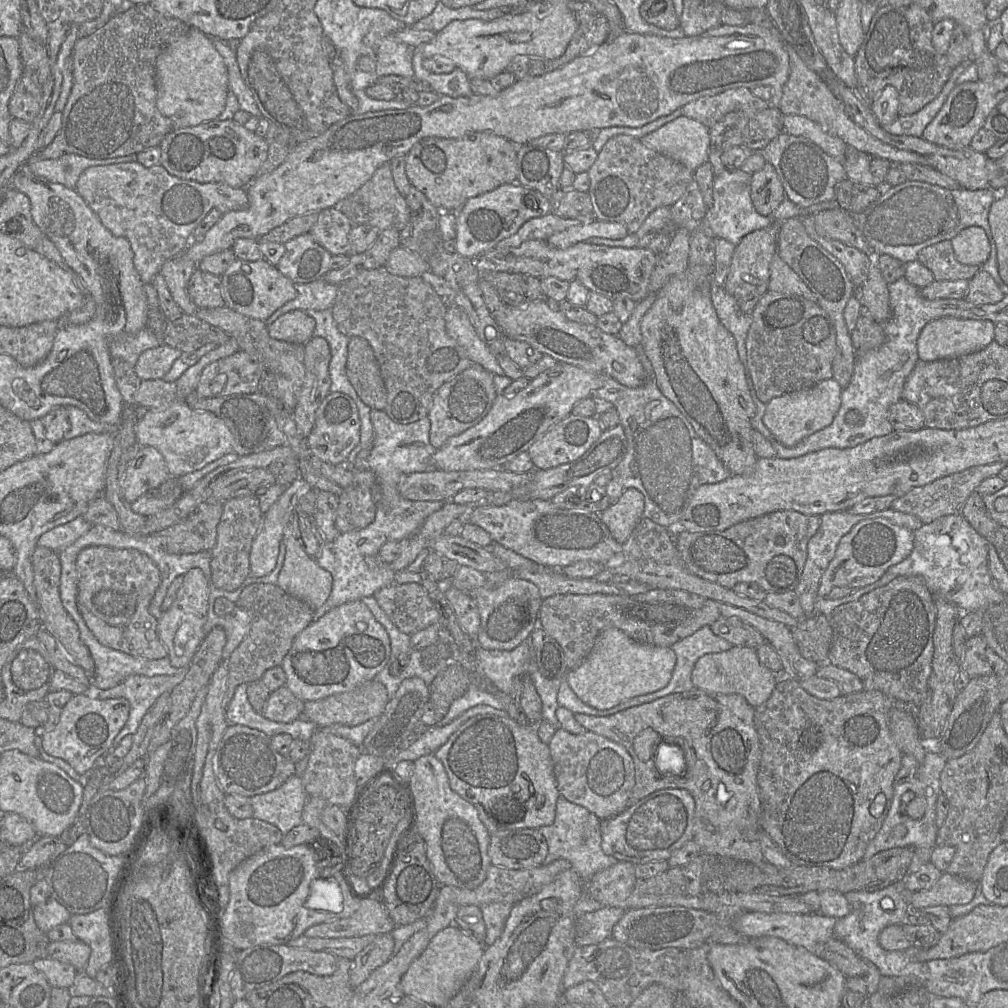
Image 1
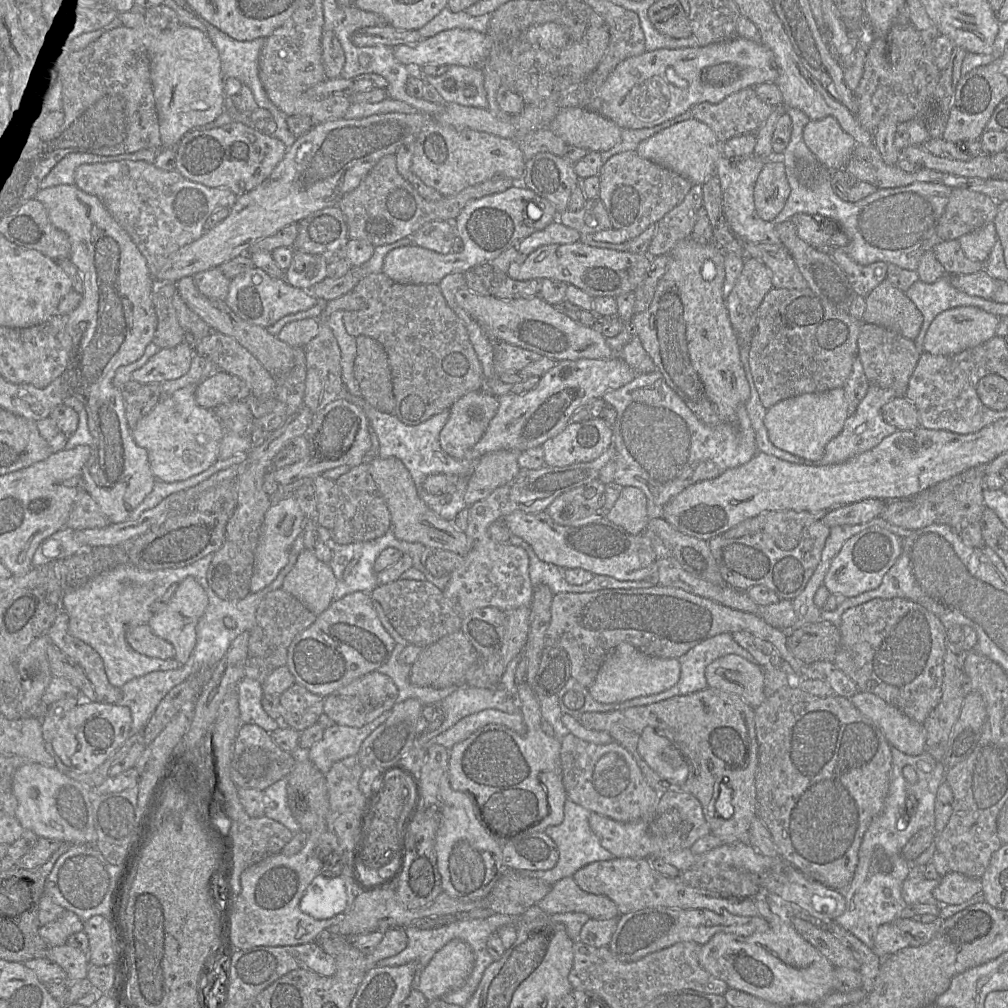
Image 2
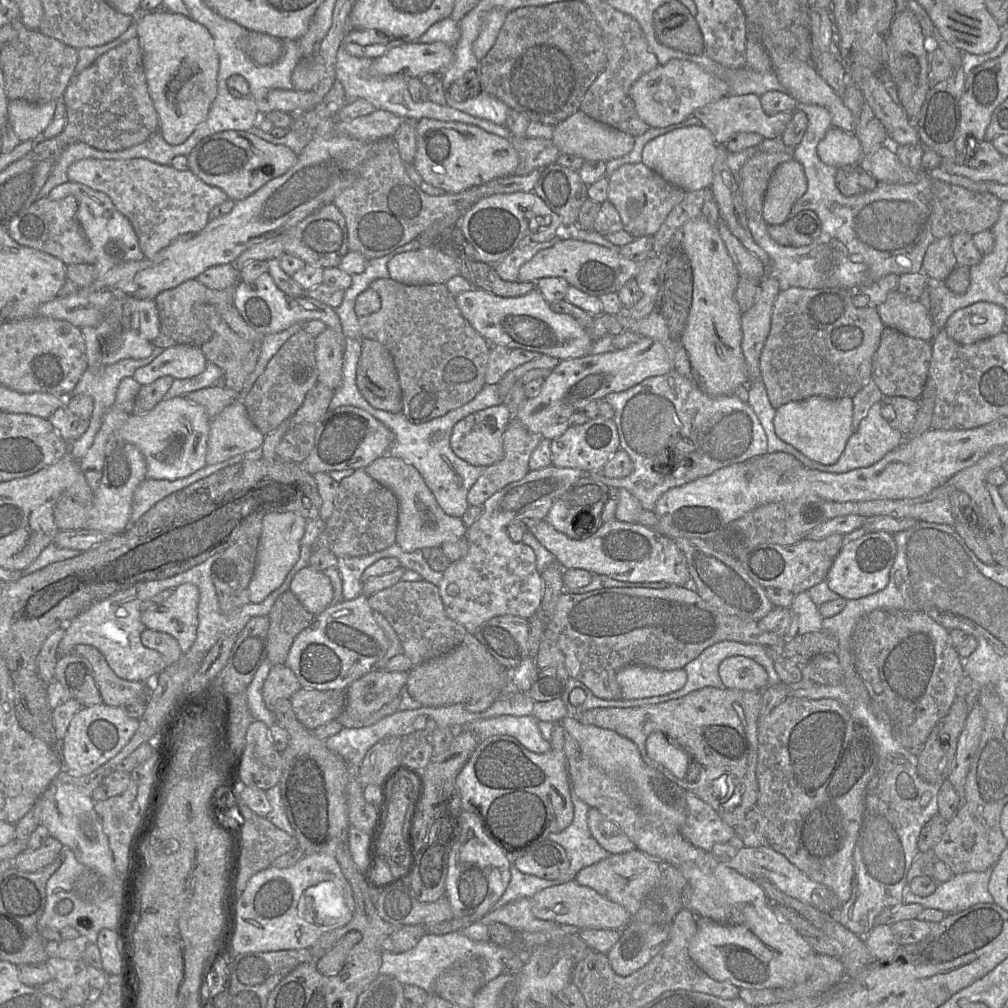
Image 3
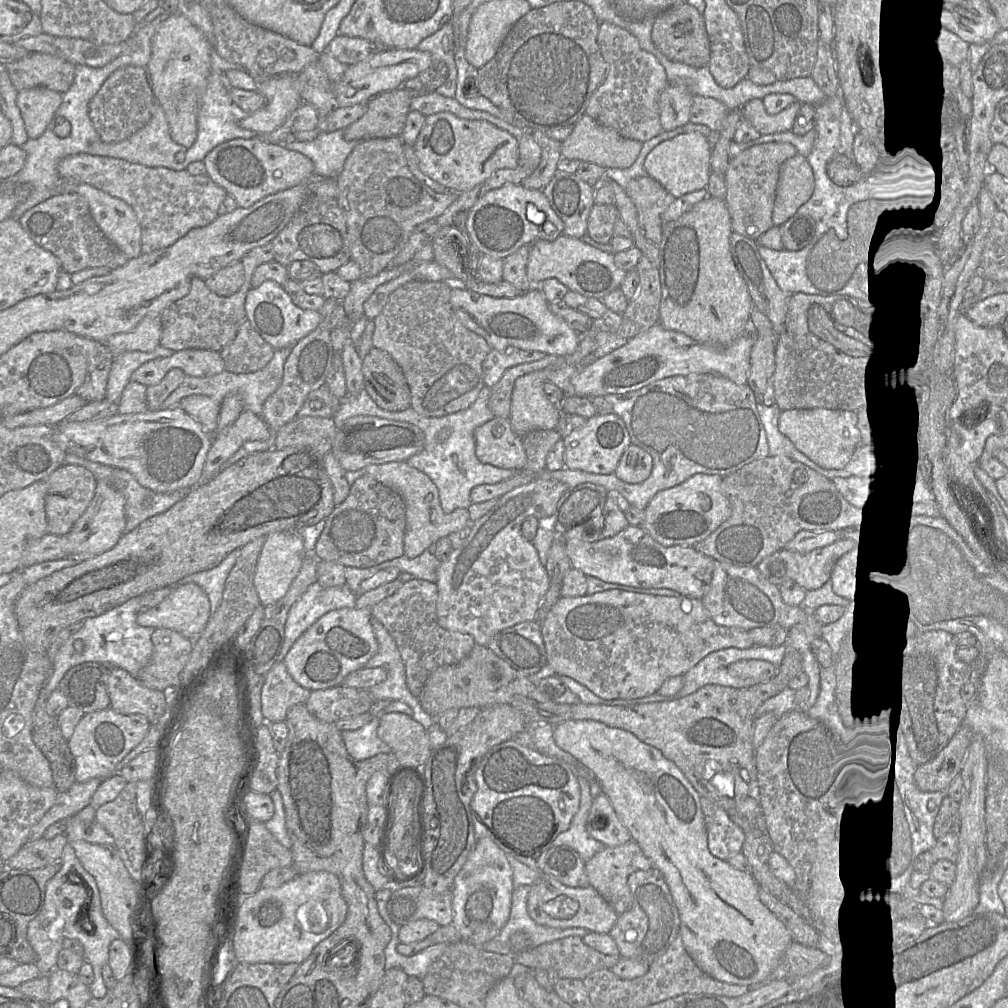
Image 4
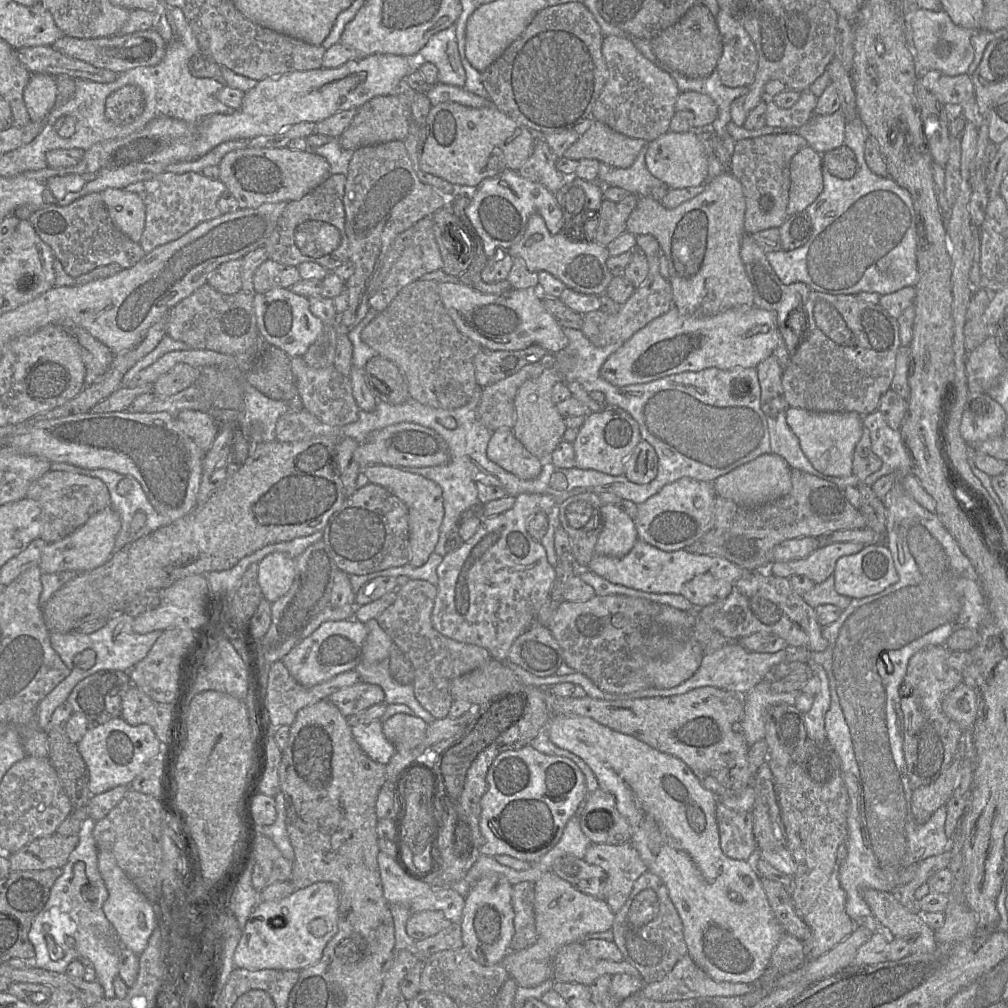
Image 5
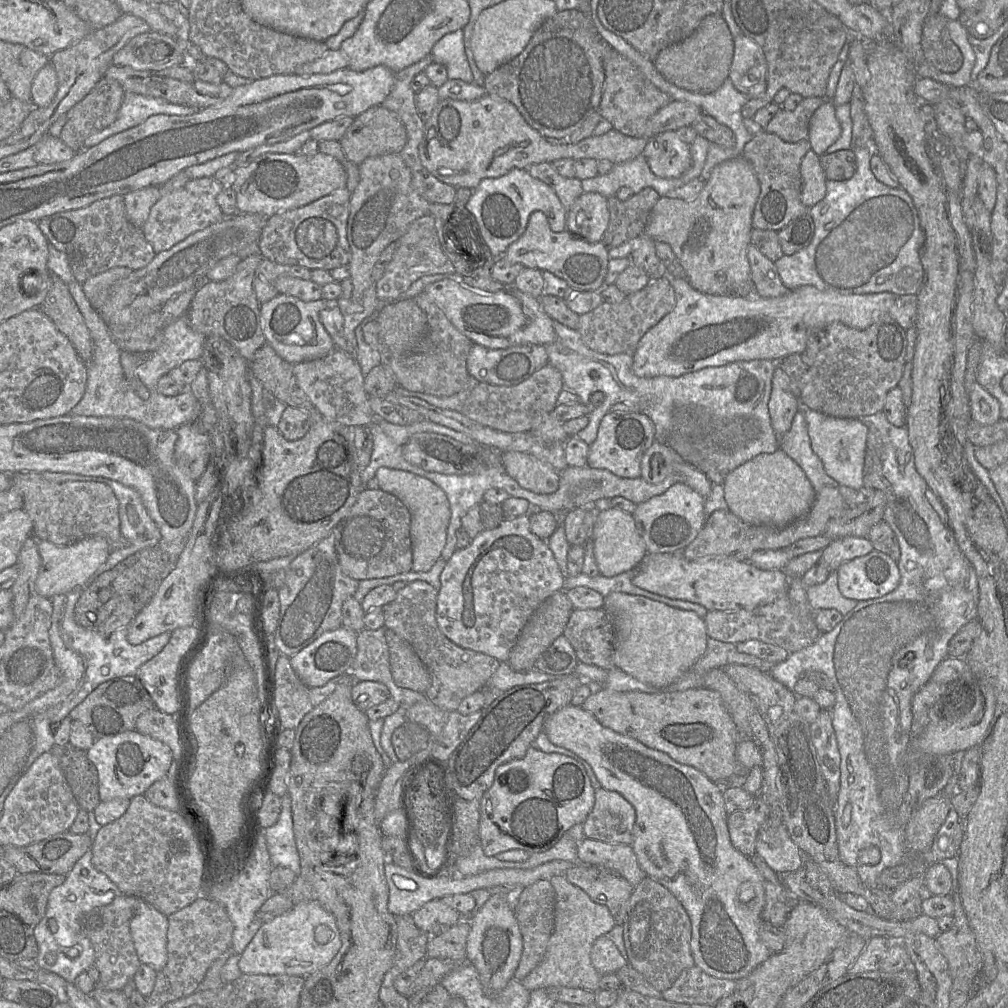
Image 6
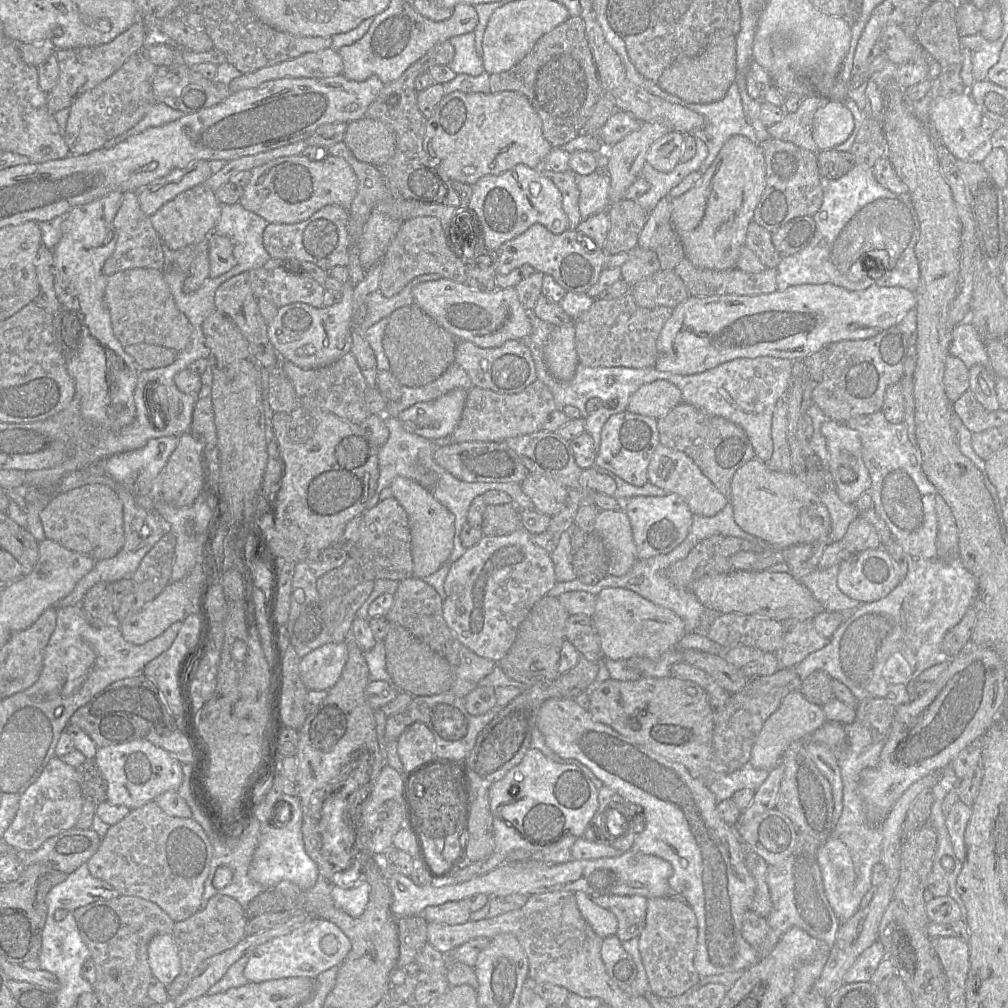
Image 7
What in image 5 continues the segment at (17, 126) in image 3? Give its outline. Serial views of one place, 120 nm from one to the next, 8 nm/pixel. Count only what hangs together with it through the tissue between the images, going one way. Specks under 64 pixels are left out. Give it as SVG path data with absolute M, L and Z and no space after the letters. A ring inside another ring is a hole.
M32 74L24 89L23 99L31 122L45 122L57 103L55 77L49 74Z

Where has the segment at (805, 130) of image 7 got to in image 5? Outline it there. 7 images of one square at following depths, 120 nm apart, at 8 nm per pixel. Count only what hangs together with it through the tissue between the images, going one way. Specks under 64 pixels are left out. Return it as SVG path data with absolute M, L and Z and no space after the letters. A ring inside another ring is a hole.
M801 92L799 100L789 109L781 108L772 99L765 98L767 104L766 125L796 132L814 115L818 97L812 92Z

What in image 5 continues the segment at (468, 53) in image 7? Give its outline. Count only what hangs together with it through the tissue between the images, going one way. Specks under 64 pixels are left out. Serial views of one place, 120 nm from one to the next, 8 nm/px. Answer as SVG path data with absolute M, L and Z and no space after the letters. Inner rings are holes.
M454 25L431 36L416 58L437 67L438 83L464 86L466 74L458 51Z

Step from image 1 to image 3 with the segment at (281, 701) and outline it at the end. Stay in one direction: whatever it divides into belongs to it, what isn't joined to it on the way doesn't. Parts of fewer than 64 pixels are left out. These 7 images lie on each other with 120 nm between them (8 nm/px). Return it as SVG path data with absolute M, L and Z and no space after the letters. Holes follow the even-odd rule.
M301 688L291 698L296 718L307 729L314 730L337 718L345 711L346 693L343 690L319 691Z

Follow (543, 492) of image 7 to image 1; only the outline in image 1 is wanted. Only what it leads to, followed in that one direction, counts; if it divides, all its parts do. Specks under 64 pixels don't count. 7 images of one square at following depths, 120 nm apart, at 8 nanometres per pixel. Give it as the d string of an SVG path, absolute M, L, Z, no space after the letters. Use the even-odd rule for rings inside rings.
M473 364L438 389L427 416L431 422L431 445L439 449L448 439L475 426L487 415L498 395L493 377L489 371Z

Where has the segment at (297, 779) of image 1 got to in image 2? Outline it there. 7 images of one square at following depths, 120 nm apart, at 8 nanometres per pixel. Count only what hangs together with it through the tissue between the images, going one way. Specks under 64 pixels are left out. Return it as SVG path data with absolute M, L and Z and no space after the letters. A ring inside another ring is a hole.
M288 776L263 791L266 806L264 816L283 824L295 834L301 830L301 827L288 804L287 785Z

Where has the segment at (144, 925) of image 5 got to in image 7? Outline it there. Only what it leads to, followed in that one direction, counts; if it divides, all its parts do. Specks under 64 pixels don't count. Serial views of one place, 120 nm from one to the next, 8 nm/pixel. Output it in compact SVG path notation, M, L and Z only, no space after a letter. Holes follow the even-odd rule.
M158 934L148 945L148 963L151 972L164 986L179 974L180 958L172 934Z

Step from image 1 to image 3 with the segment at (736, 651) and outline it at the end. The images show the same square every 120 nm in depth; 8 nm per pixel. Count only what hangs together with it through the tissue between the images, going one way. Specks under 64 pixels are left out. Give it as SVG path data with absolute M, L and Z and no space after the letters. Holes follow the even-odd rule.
M745 656L724 659L718 672L723 685L729 689L763 691L769 684L765 668Z

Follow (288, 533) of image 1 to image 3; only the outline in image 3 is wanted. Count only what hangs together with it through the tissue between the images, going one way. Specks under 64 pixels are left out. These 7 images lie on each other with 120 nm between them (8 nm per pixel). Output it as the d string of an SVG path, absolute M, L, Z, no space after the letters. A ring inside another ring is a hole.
M305 567L293 577L289 591L314 616L331 605L333 587L324 572Z

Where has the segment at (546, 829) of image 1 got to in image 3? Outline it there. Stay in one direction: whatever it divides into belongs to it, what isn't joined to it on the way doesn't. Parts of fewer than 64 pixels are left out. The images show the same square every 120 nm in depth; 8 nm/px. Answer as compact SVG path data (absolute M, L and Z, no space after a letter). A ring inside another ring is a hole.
M572 794L572 802L574 807L574 816L571 824L561 832L550 833L548 839L561 845L565 850L567 857L570 860L570 866L568 871L559 879L563 880L563 883L571 880L575 880L576 874L583 868L593 865L611 854L603 849L597 841L593 838L589 826L588 826L588 811L589 806L578 799Z

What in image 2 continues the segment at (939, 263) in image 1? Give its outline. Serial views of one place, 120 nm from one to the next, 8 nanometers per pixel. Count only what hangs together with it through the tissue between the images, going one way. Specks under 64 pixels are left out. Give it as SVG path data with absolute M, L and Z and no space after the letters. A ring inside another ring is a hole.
M958 240L941 241L932 250L948 275L968 275L984 268L984 263L967 258Z

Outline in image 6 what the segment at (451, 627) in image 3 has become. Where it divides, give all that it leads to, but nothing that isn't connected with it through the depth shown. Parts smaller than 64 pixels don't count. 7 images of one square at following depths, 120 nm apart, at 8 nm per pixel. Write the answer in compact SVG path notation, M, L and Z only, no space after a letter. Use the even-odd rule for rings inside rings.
M422 580L407 583L389 603L384 628L394 631L412 647L431 676L431 685L424 693L437 707L455 711L464 698L487 685L499 667L496 658L460 647L448 639L436 621L438 591Z

